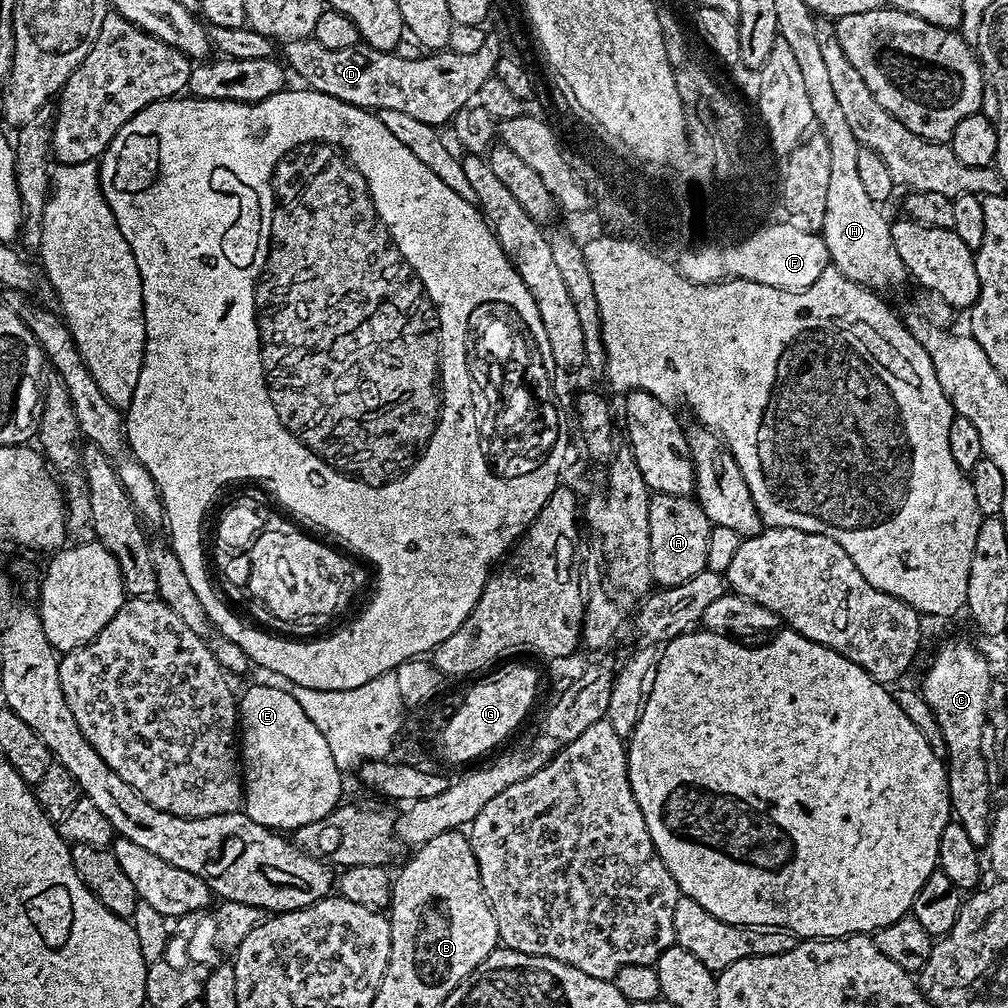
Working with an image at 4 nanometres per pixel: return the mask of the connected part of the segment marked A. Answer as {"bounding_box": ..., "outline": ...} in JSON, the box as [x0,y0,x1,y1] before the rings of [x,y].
{"bounding_box":[648,492,714,589],"outline":[[[657,492],[648,501],[648,521],[652,578],[661,589],[689,582],[707,569],[706,550],[710,550],[710,534],[714,525],[695,499]]]}

